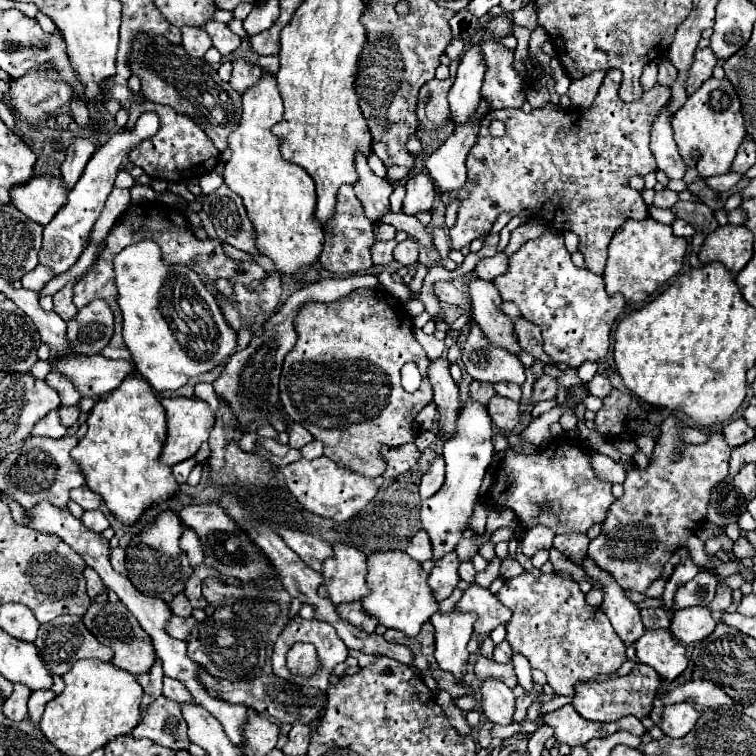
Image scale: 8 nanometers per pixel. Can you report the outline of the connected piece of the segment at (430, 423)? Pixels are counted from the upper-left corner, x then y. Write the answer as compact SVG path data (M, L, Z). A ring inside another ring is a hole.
M430 403L430 405L426 405L426 407L418 413L416 421L418 421L418 425L420 425L422 429L432 429L432 427L434 427L434 417L436 417L436 405Z

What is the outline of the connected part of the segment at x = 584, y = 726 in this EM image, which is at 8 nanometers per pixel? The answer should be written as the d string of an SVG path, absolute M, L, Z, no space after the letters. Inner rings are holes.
M572 705L548 713L544 717L544 723L554 729L554 737L558 743L568 743L572 747L586 745L590 739L596 737L608 737L620 729L626 729L632 735L640 735L640 737L646 733L644 725L636 717L622 717L620 721L612 721L612 723L594 723L580 717Z

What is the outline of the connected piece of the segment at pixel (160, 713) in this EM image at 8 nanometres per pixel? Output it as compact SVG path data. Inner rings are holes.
M158 697L152 705L146 707L146 713L140 725L134 727L132 737L152 739L158 745L170 749L188 749L188 725L182 717L182 707L166 697Z

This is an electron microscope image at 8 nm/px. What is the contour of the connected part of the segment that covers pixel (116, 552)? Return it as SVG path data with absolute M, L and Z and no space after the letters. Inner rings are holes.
M122 547L112 549L112 553L110 553L110 563L112 563L112 567L114 567L116 571L124 571L124 569L126 569L124 559L126 559L126 551L124 551Z

